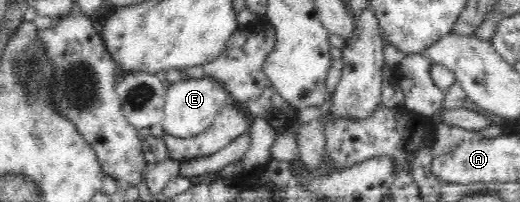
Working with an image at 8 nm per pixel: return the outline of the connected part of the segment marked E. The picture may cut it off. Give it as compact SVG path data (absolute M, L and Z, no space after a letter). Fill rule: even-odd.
M209 76L198 78L182 77L181 81L166 88L164 121L161 123L165 133L179 138L190 138L212 123L219 110L229 102L230 95L223 84Z

